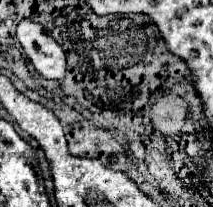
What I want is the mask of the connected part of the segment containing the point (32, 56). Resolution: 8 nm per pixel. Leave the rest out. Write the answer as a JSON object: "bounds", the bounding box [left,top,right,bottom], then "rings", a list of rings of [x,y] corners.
{"bounds":[16,18,66,80],"rings":[[[24,18],[16,30],[18,42],[24,48],[26,58],[32,62],[38,74],[50,80],[62,80],[66,74],[66,54],[62,46],[42,28],[38,22]]]}

